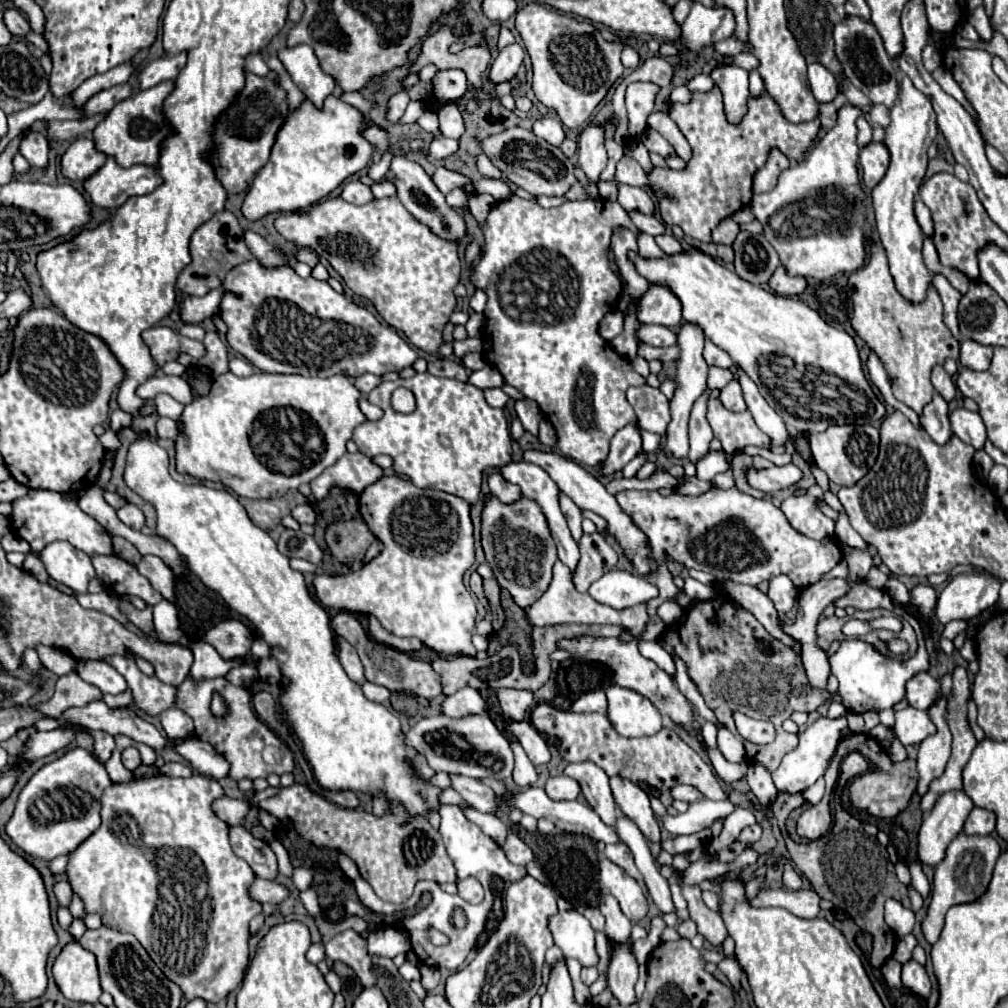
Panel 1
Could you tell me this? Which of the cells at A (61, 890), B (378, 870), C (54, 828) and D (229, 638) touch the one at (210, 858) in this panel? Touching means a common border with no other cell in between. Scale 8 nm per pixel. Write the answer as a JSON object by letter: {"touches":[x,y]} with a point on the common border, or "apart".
{"A":{"touches":[69,883]},"B":"apart","C":{"touches":[100,818]},"D":"apart"}

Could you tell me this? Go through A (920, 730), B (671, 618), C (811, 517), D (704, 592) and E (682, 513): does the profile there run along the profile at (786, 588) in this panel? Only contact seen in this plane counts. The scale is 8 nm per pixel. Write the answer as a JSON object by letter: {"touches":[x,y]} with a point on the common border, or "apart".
{"A":"apart","B":"apart","C":"apart","D":"apart","E":{"touches":[788,578]}}

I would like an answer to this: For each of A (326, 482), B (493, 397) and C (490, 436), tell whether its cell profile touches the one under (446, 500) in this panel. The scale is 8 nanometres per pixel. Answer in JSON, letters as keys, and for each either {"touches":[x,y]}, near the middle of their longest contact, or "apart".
{"A":{"touches":[371,484]},"B":"apart","C":{"touches":[434,489]}}

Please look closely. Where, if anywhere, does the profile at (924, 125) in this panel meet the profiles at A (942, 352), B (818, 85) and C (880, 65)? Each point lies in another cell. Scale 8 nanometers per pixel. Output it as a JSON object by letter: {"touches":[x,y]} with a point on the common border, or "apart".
{"A":{"touches":[893,280]},"B":"apart","C":{"touches":[899,91]}}

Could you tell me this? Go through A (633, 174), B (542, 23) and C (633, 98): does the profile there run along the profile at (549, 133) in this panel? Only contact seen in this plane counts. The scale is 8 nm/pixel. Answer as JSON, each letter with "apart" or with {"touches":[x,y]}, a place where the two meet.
{"A":"apart","B":{"touches":[561,122]},"C":"apart"}

